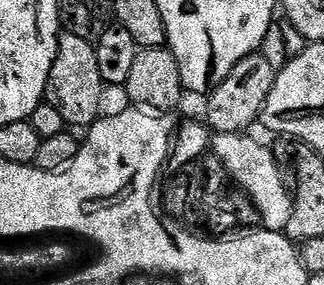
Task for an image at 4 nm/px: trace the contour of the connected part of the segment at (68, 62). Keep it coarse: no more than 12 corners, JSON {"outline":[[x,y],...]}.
{"outline":[[64,31],[46,102],[69,128],[101,114],[106,84],[93,40]]}

